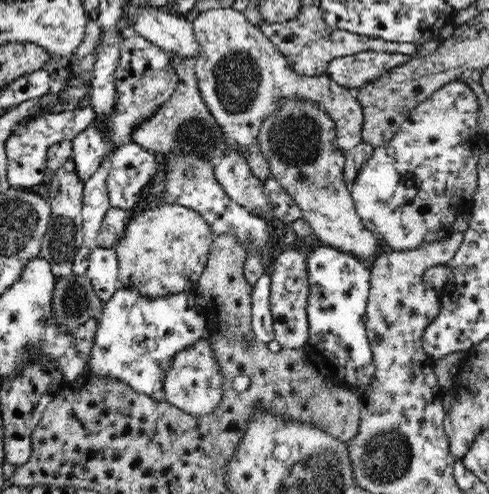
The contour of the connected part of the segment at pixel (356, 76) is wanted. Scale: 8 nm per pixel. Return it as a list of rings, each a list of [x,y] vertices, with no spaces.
[[[364,51],[332,59],[327,76],[348,90],[360,88],[368,80],[380,78],[382,72],[400,66],[408,60],[408,55]]]

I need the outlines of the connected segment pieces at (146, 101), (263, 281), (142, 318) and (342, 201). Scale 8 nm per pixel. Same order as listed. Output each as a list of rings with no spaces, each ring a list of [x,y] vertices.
[[[133,33],[126,36],[122,45],[120,64],[117,69],[117,88],[120,100],[118,100],[116,112],[106,122],[94,120],[72,142],[72,161],[76,176],[82,183],[96,172],[104,156],[112,156],[114,150],[121,146],[122,139],[132,138],[132,129],[137,127],[144,117],[150,116],[161,104],[164,104],[165,100],[168,100],[178,82],[178,77],[169,64],[169,54],[164,50]]]
[[[269,275],[260,276],[251,292],[251,320],[255,323],[258,340],[268,343],[275,339],[271,317],[271,281]]]
[[[94,248],[85,274],[104,302],[92,356],[85,356],[86,370],[96,375],[118,377],[146,397],[166,401],[164,379],[173,356],[194,341],[210,338],[216,331],[217,316],[206,297],[196,289],[152,297],[132,286],[120,288],[118,255],[114,248]]]
[[[286,100],[282,108],[264,120],[257,140],[276,177],[296,199],[302,218],[326,245],[370,262],[385,249],[379,237],[368,230],[356,212],[350,188],[343,181],[345,156],[336,147],[334,123],[313,102]]]

